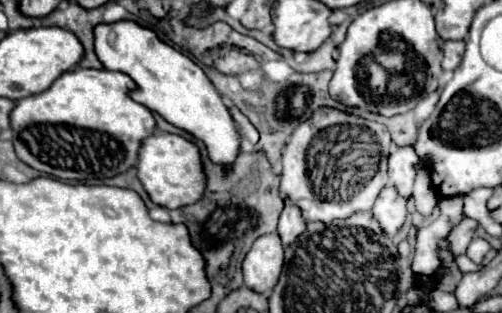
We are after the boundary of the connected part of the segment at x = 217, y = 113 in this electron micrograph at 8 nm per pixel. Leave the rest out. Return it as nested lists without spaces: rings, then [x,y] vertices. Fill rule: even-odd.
[[[117,21],[117,23],[111,23],[111,25],[99,23],[99,25],[95,25],[95,53],[97,53],[99,61],[103,63],[103,67],[107,71],[121,71],[137,83],[139,89],[131,95],[137,103],[149,107],[153,113],[159,113],[163,119],[167,119],[175,127],[185,129],[191,135],[195,135],[199,141],[203,141],[207,145],[209,157],[215,163],[231,163],[237,157],[241,141],[239,141],[233,119],[231,119],[223,99],[219,97],[219,93],[215,91],[211,81],[205,77],[203,69],[199,65],[195,65],[187,55],[183,55],[173,45],[161,41],[159,35],[153,29],[141,27],[135,21]]]

